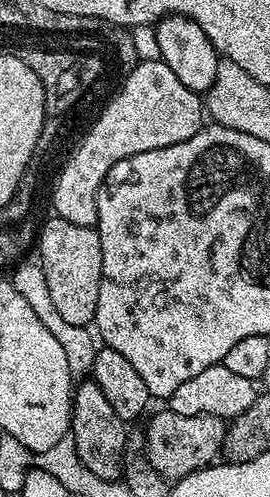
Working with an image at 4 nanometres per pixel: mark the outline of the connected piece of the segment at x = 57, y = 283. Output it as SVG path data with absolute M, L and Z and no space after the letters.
M52 215L50 219L44 222L43 228L41 224L37 236L37 260L44 270L49 295L58 314L66 322L88 327L95 319L97 294L103 277L101 238L95 228L73 226L73 222L65 222L57 215Z

